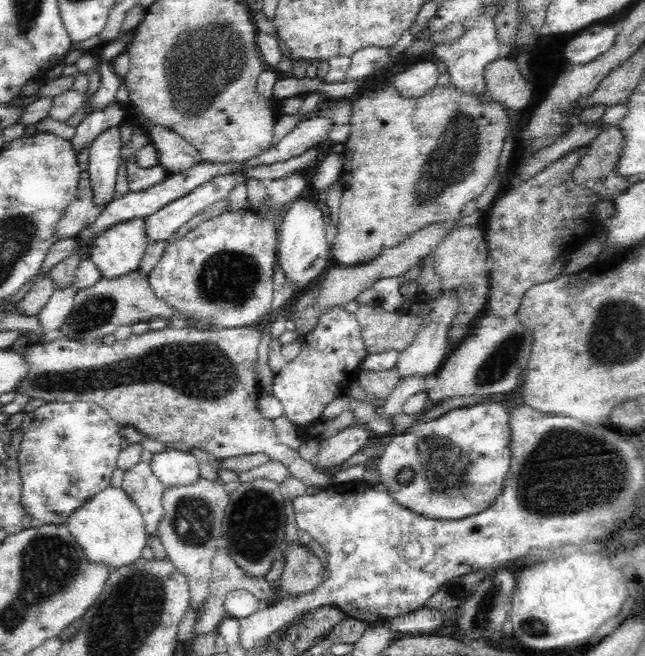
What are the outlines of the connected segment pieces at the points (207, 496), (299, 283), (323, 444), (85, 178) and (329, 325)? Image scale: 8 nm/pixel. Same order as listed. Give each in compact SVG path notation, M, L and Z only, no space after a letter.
M201 477L194 485L164 487L162 493L164 518L158 523L157 536L167 552L167 557L187 577L190 604L197 615L207 597L214 553L221 545L220 538L223 534L223 520L229 496L230 491L222 482L213 482Z
M309 188L302 196L292 201L282 212L281 223L278 226L279 241L277 258L280 258L282 270L286 272L288 280L294 282L298 290L310 288L314 280L320 280L322 272L328 268L328 240L324 214L318 208L315 192Z
M350 425L335 436L321 440L318 454L311 462L325 469L340 466L366 448L372 436L370 429L364 425Z
M81 171L75 199L70 202L70 206L54 226L55 238L57 240L77 239L80 230L88 228L95 218L100 216L103 209L94 203L94 191L92 191L88 171Z
M344 306L325 310L316 326L299 341L302 343L300 354L279 370L270 391L282 403L283 416L303 433L310 424L323 420L326 406L347 392L350 384L357 380L360 364L369 352L363 344L355 313L347 312Z

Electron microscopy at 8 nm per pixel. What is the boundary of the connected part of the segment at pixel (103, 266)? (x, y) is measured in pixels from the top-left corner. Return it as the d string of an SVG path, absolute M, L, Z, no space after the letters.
M144 220L117 222L94 240L88 258L98 267L102 278L117 279L140 266L149 246Z

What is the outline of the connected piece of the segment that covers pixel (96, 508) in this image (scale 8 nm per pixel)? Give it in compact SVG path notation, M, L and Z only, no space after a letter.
M108 486L97 492L84 506L68 518L67 527L90 564L106 565L118 570L119 566L131 565L141 557L146 545L146 529L141 511L121 487Z

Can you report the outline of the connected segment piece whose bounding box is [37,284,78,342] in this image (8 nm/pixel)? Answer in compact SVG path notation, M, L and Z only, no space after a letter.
M72 284L66 288L56 289L37 314L46 341L52 342L62 336L59 331L60 326L62 326L66 315L70 314L76 294L78 294L78 289Z

